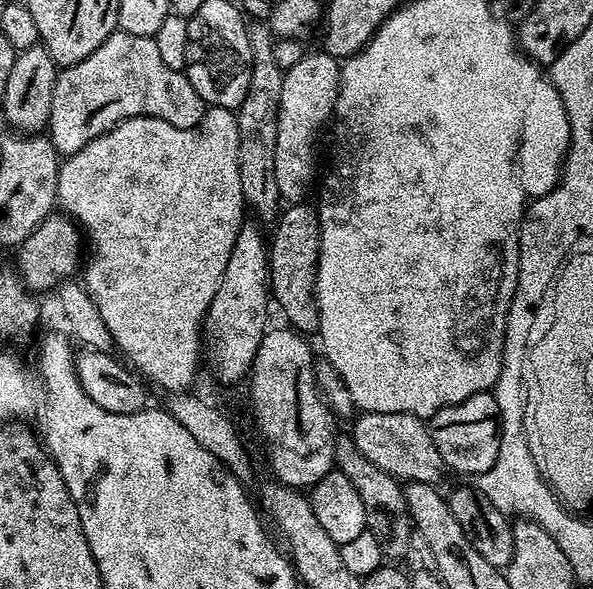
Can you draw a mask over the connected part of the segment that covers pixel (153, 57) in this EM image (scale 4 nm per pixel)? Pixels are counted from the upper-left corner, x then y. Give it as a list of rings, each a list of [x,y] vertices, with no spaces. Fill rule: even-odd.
[[[112,32],[83,62],[62,67],[57,74],[55,94],[51,102],[51,114],[47,125],[47,135],[62,157],[75,154],[95,138],[112,130],[116,124],[129,120],[132,116],[157,116],[171,122],[171,126],[195,128],[205,117],[207,105],[204,98],[191,86],[184,71],[176,72],[159,58],[159,46],[155,46],[152,36]]]

